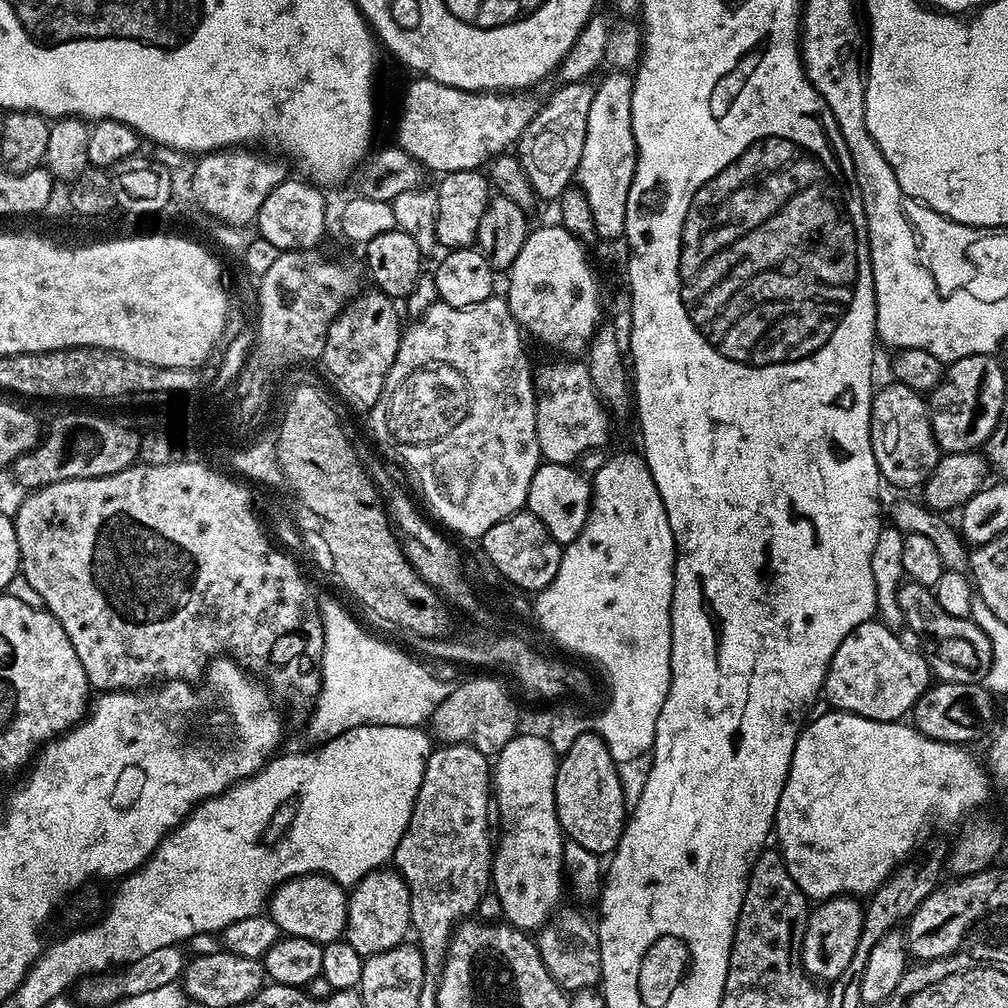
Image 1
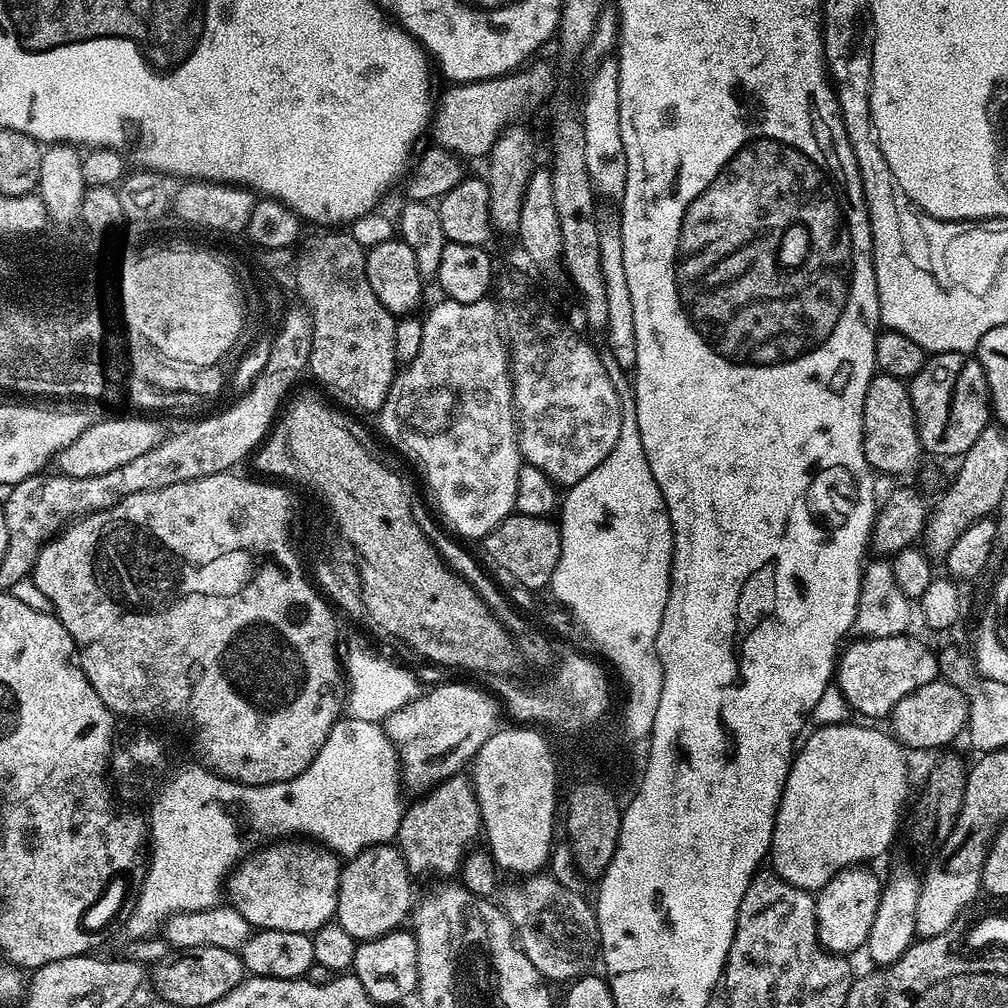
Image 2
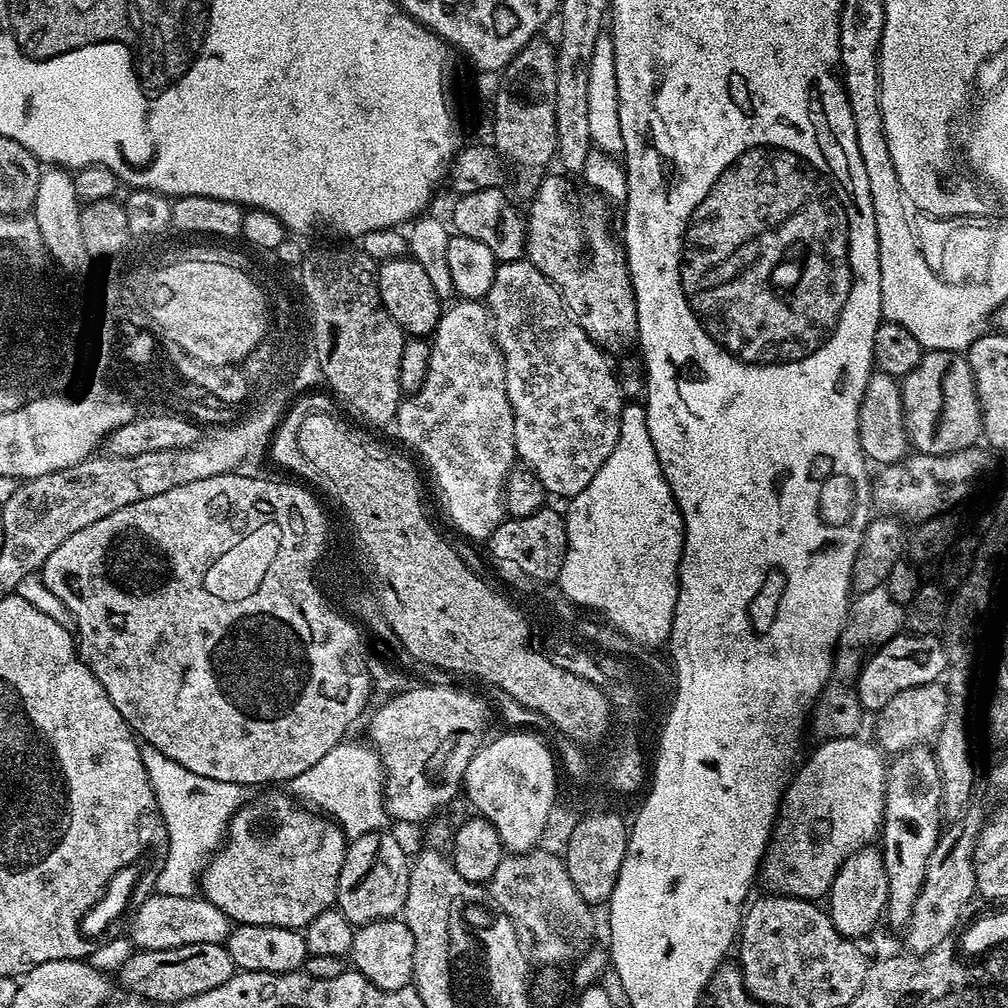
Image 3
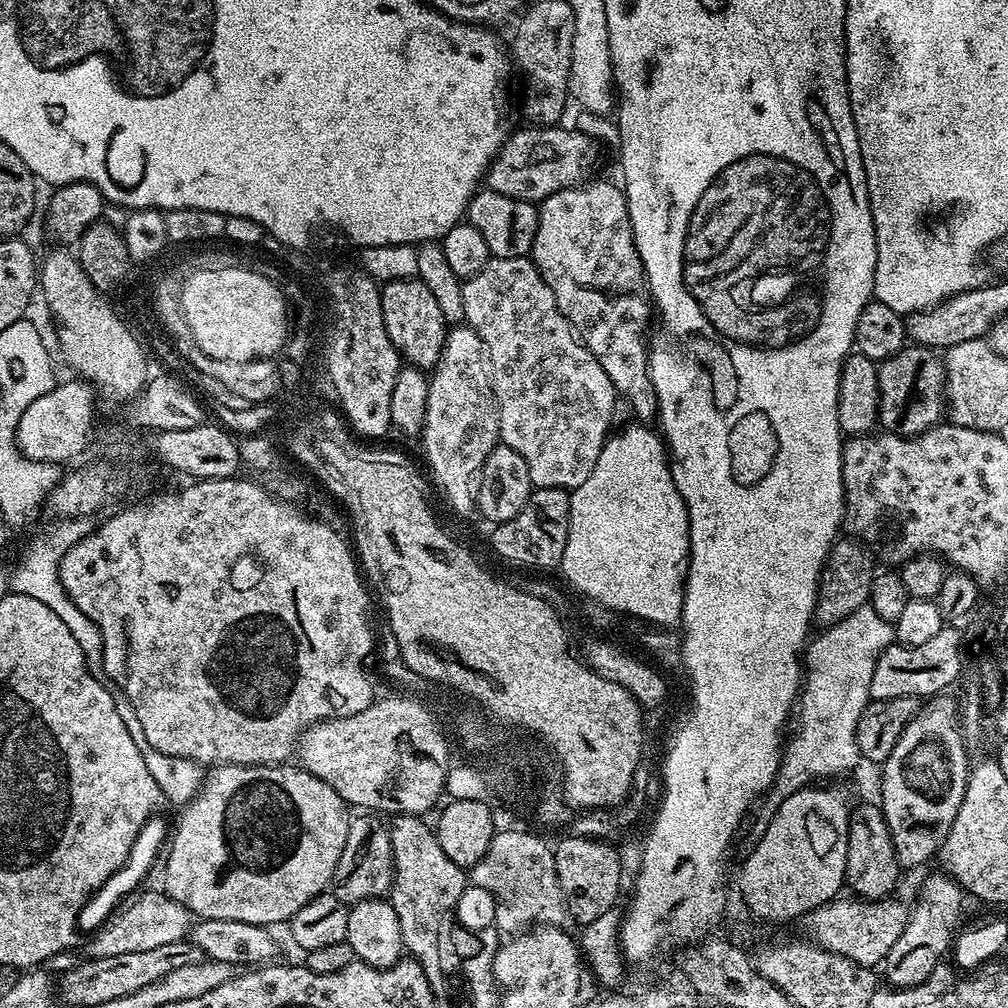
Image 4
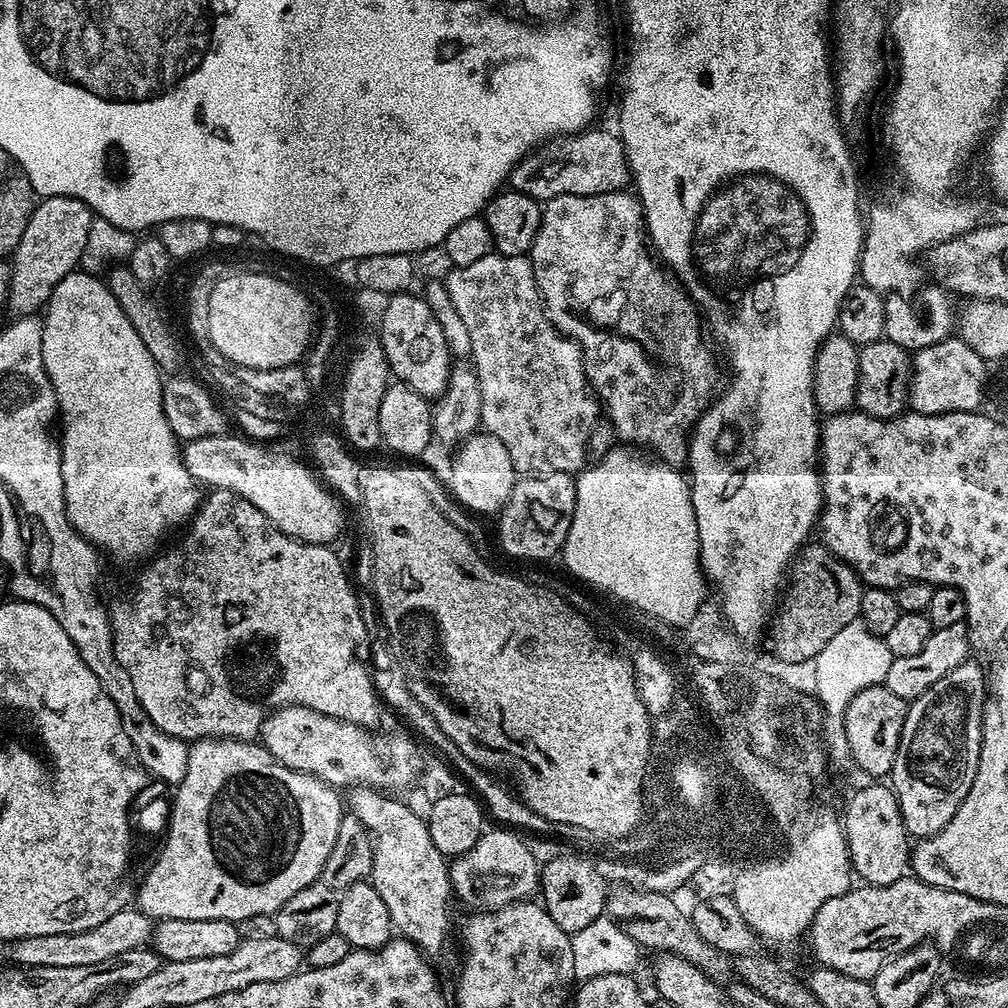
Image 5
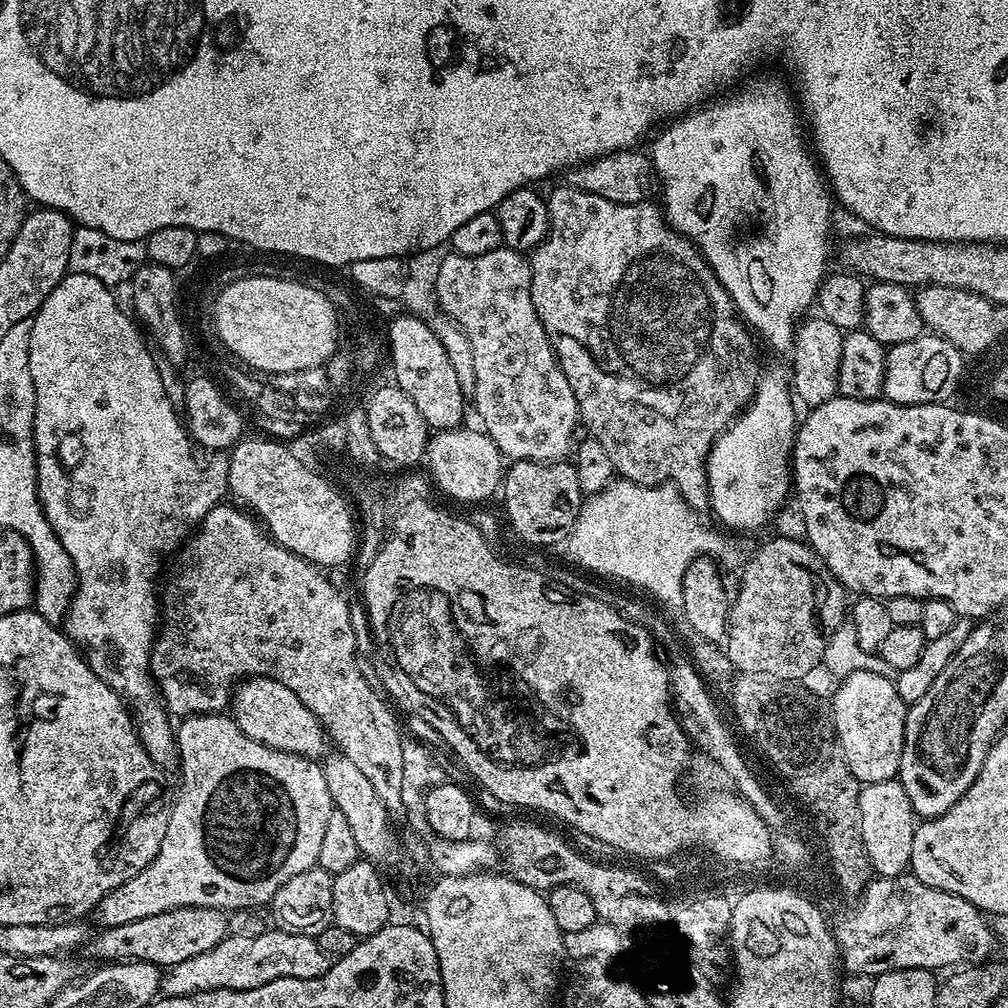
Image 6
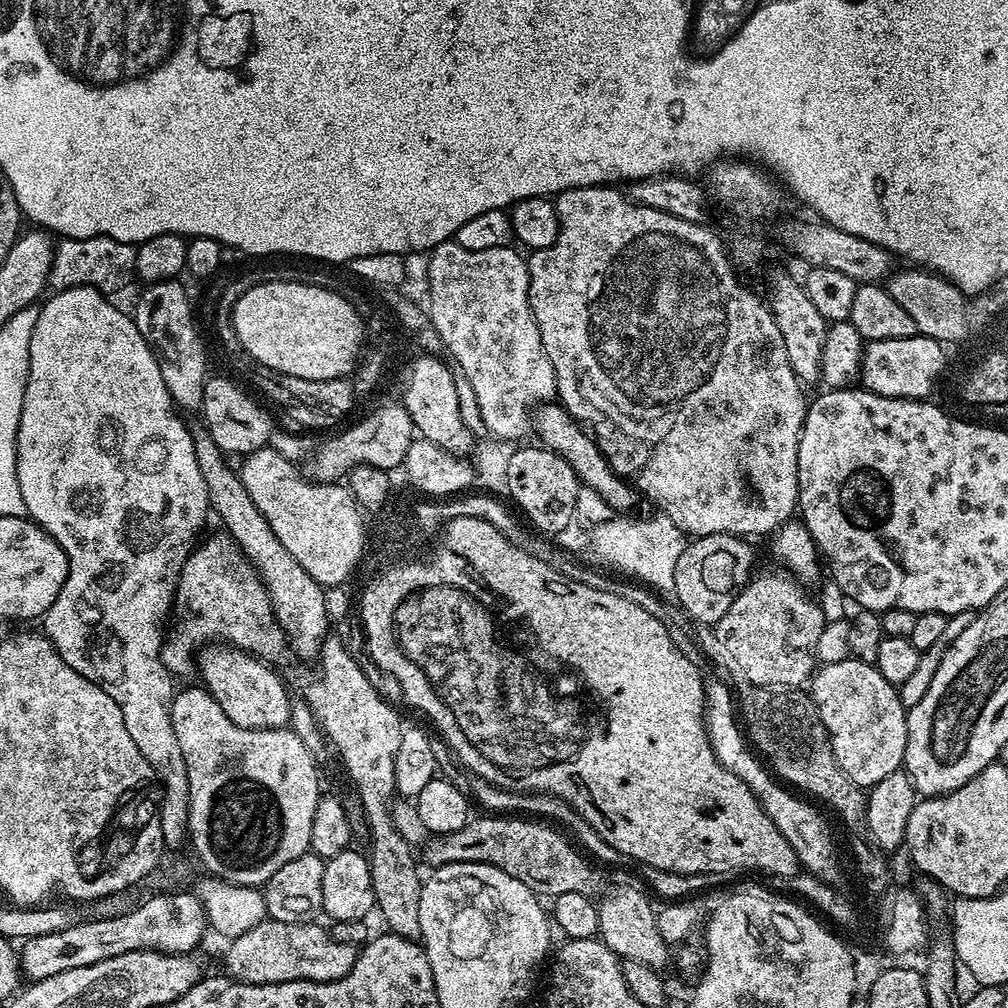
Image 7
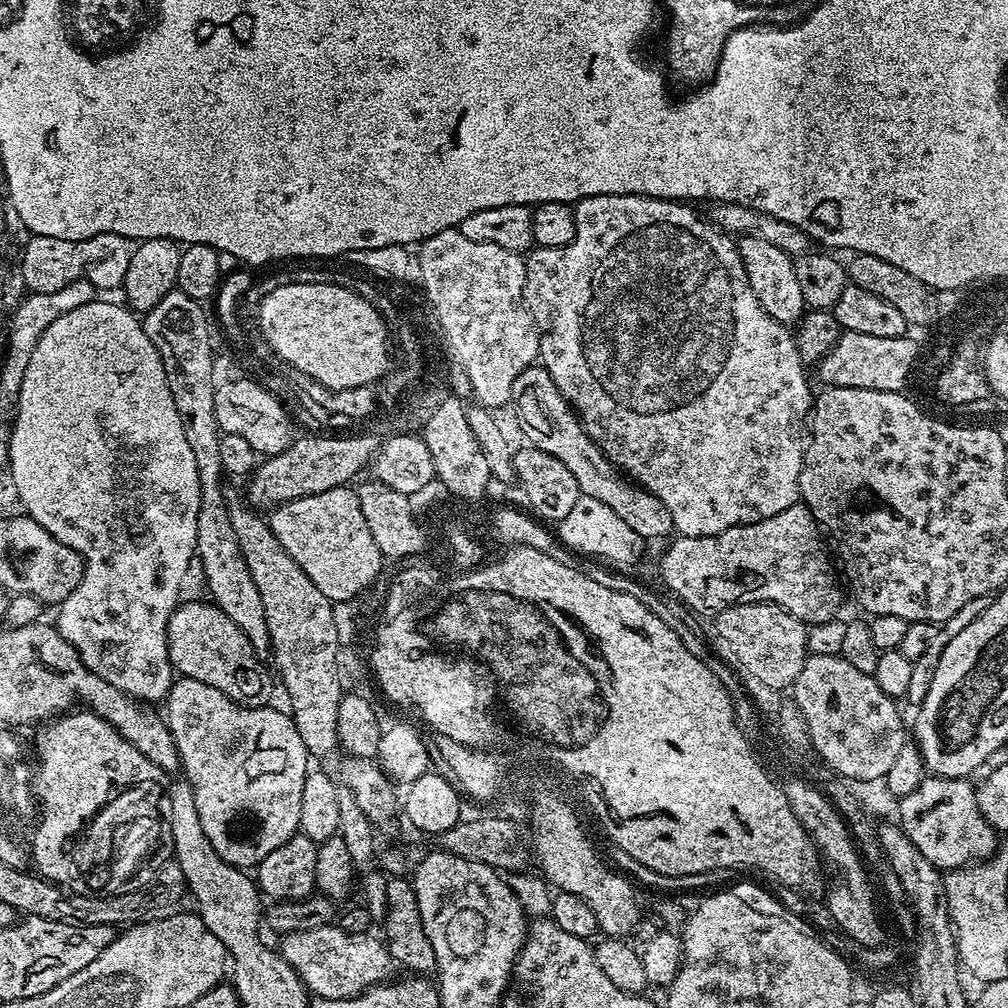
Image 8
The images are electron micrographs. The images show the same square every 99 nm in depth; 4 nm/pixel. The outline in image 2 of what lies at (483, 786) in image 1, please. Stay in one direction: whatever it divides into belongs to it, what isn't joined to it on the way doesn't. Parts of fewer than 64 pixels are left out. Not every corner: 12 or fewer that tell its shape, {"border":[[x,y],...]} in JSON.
{"border":[[446,776],[396,831],[409,873],[452,876],[482,836],[476,787]]}

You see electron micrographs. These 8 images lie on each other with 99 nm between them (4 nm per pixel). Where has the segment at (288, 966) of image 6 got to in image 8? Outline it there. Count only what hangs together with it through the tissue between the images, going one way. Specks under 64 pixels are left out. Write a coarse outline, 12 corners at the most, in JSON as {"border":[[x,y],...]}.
{"border":[[335,923],[278,944],[313,997],[348,998],[394,968],[379,935]]}

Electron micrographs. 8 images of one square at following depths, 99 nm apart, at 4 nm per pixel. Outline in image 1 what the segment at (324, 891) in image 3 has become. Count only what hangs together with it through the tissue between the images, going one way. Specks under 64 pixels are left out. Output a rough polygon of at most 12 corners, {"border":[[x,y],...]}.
{"border":[[319,874],[272,893],[284,936],[325,945],[345,935],[348,892]]}

